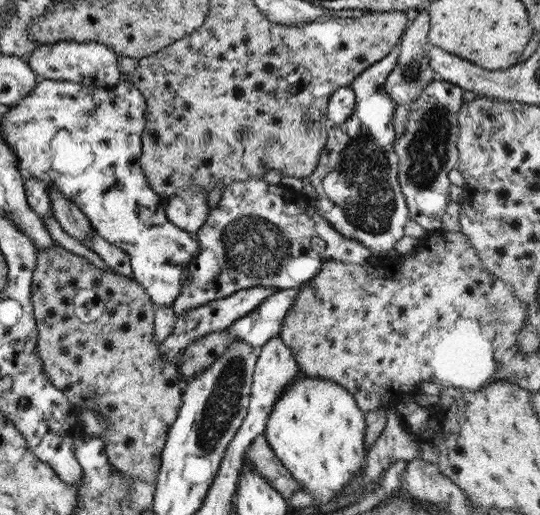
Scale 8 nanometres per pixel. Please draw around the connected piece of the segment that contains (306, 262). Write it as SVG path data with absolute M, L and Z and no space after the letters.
M258 177L234 181L222 188L218 202L195 232L199 252L196 259L193 259L191 273L187 275L184 286L180 288L171 305L174 315L177 317L192 308L204 306L206 302L224 298L237 290L246 290L252 286L266 286L277 290L296 289L302 283L310 282L326 261L334 260L358 266L372 256L360 242L338 234L326 219L316 214L313 203L314 201L300 193L300 190L280 182L268 184Z

